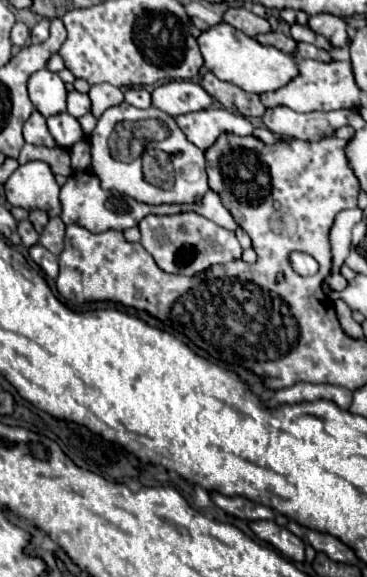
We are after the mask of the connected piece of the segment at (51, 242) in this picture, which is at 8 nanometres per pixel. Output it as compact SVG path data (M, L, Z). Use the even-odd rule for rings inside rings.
M55 216L49 220L45 230L41 232L39 244L43 244L49 252L53 252L57 256L63 250L63 238L65 238L65 224L59 216Z

